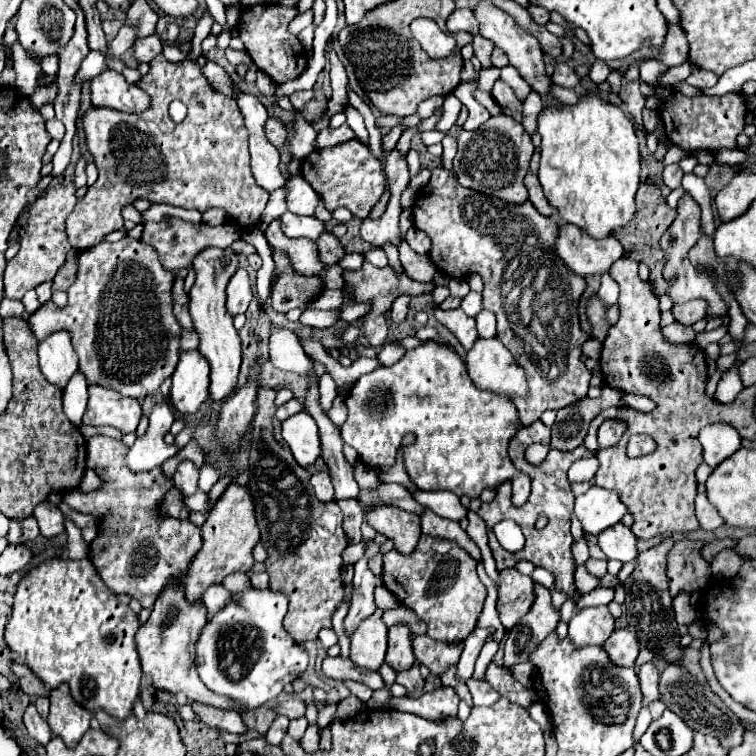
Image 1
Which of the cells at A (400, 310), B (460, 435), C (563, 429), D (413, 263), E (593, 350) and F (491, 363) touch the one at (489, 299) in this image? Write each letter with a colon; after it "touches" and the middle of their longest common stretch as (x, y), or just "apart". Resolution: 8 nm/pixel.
A: apart
B: touches (517, 411)
C: touches (571, 403)
D: touches (432, 262)
E: touches (583, 344)
F: touches (518, 364)

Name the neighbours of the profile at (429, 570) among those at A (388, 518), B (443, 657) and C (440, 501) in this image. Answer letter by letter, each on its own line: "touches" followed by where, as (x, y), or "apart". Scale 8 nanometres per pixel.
A: touches (410, 553)
B: touches (443, 641)
C: apart

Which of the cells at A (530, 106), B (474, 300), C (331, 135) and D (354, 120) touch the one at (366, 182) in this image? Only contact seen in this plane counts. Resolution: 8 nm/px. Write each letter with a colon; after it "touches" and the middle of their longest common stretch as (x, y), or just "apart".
A: apart
B: apart
C: touches (336, 145)
D: touches (361, 142)

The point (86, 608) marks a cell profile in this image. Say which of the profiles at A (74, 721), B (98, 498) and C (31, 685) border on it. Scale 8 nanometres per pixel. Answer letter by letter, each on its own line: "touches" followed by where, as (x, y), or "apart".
A: touches (71, 696)
B: touches (101, 577)
C: touches (38, 677)

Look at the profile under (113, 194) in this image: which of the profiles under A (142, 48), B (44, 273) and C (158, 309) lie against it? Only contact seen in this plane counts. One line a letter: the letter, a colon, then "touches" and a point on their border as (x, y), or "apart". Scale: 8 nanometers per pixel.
A: touches (155, 56)
B: touches (64, 227)
C: touches (91, 247)

